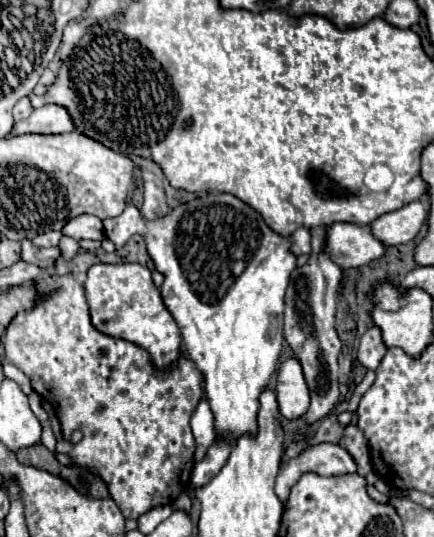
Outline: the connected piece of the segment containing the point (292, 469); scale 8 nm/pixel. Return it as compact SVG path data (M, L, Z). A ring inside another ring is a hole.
M324 442L320 446L308 446L304 454L298 454L296 458L280 466L276 480L276 494L282 502L286 502L288 490L296 484L296 478L300 478L300 474L306 474L308 470L322 476L340 476L356 472L356 462L338 444Z

